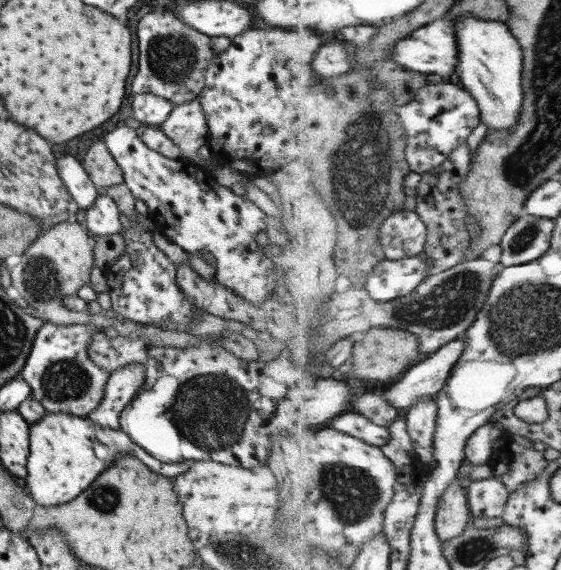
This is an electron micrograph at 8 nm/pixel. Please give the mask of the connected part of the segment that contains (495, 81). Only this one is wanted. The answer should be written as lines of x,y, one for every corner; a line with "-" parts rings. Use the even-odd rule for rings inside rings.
475,16
452,19
457,26
459,65
456,81
478,102
483,120
493,130
508,130
518,124
525,101
523,87
523,47
507,23

